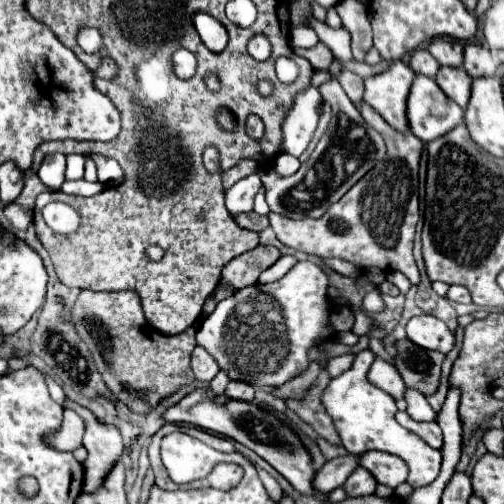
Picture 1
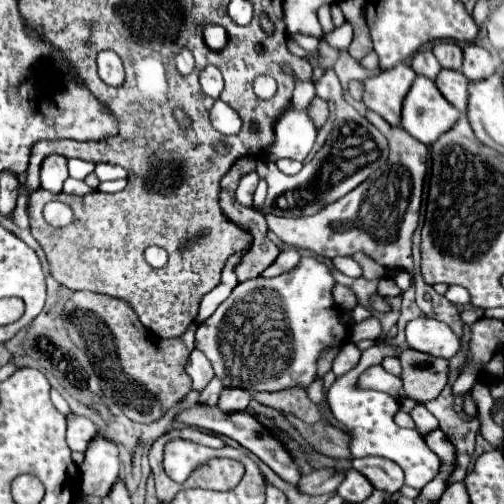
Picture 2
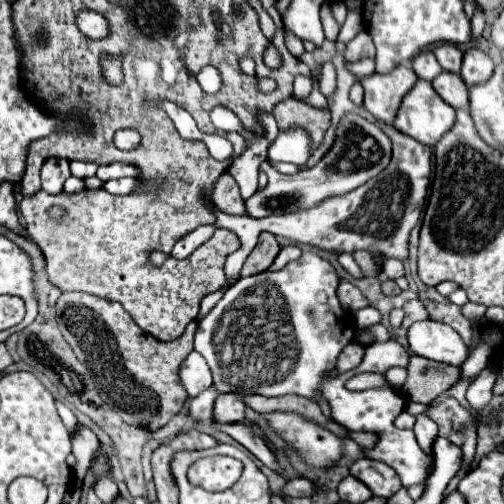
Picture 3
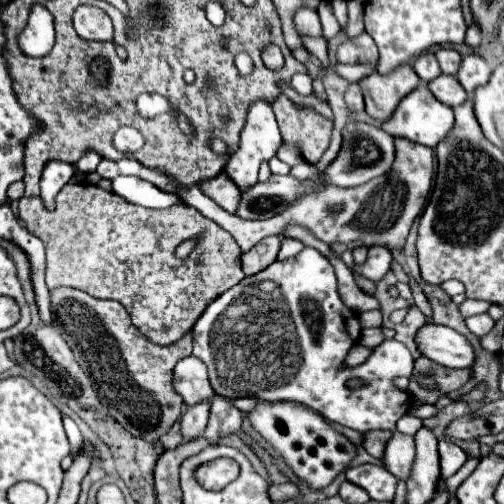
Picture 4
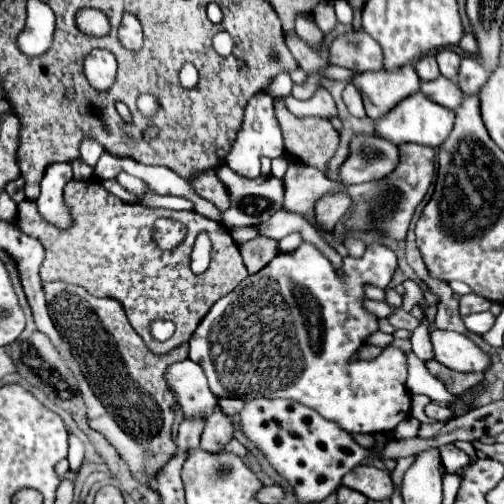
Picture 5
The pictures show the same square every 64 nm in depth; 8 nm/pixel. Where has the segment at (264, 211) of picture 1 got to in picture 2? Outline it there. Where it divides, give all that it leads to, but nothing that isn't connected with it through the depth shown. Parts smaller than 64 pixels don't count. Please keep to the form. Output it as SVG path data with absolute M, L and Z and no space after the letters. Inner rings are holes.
M261 178L253 197L253 205L258 210L260 210L260 212L265 202L266 195L267 195L267 184L266 181Z

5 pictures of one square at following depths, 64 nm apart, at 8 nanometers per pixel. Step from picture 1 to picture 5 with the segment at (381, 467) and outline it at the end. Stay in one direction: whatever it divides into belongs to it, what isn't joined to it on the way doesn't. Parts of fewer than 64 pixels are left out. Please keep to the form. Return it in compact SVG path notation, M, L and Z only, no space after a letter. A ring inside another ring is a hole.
M356 466L344 476L342 484L362 492L370 500L390 500L394 492L394 484L388 470L380 470L376 466Z

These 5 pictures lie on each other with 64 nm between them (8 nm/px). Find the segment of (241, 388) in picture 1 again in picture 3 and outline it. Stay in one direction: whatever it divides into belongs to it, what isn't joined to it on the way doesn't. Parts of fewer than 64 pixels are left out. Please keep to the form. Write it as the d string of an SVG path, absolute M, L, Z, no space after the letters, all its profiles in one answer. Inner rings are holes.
M228 392L228 394L220 394L220 396L216 398L214 416L216 416L220 422L236 422L236 420L242 420L242 418L244 418L244 412L246 412L244 396Z

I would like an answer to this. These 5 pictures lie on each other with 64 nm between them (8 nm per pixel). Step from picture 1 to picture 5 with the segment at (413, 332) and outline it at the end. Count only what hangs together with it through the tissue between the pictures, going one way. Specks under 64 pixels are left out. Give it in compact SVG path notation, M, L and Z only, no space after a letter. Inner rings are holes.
M430 330L434 360L456 372L482 372L490 364L488 356L464 334L448 330Z

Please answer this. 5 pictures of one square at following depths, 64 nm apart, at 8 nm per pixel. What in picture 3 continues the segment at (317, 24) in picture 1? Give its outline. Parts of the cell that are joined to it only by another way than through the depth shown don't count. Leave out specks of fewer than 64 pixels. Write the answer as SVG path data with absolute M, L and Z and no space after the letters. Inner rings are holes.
M348 12L348 18L346 22L342 24L340 28L340 34L338 34L338 40L340 42L348 42L348 38L354 38L358 32L362 30L362 14L360 12Z

